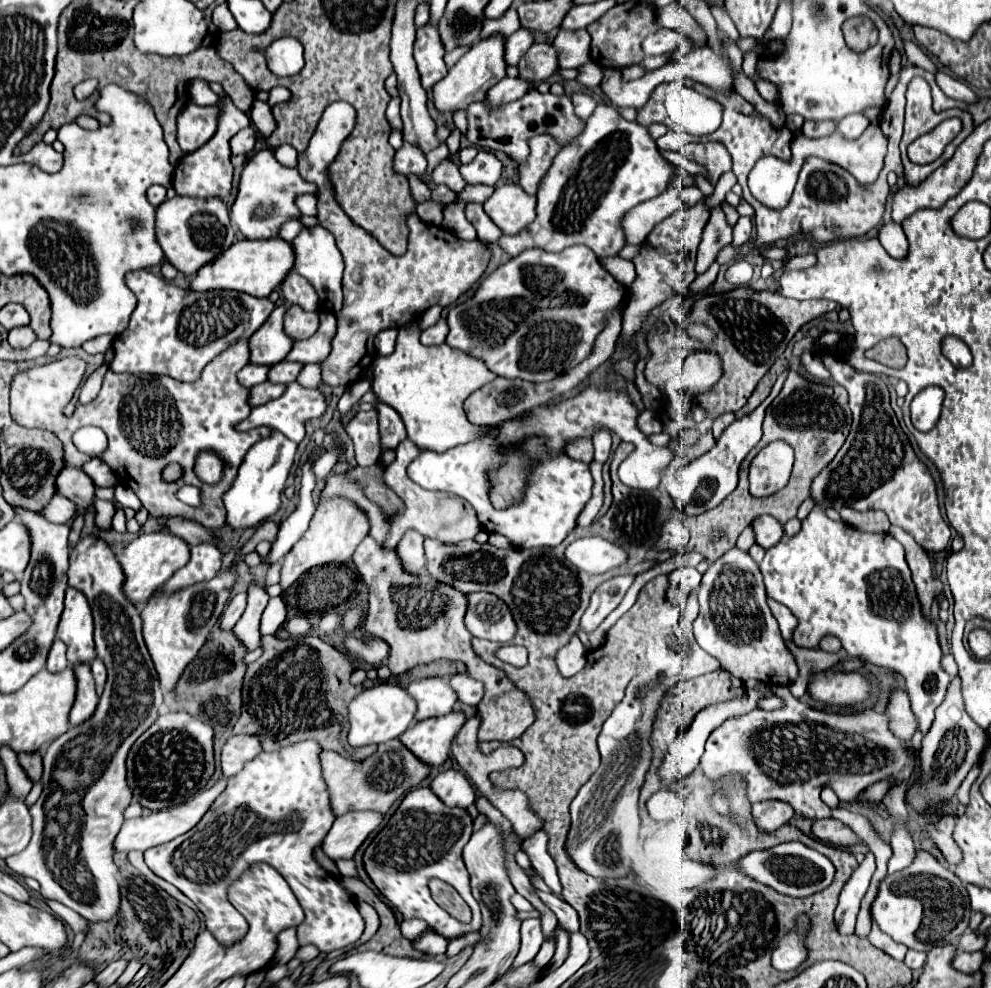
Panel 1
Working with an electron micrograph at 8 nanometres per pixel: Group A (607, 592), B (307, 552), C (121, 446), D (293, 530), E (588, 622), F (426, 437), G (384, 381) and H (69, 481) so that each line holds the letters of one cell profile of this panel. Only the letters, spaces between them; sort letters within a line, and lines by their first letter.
A E
B
C
D
F G
H

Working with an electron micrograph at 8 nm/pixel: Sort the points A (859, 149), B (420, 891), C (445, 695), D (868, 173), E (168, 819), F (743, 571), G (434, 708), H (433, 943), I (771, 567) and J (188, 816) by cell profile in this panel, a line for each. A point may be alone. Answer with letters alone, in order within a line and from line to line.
A D
B
C G
E J
F
H
I

